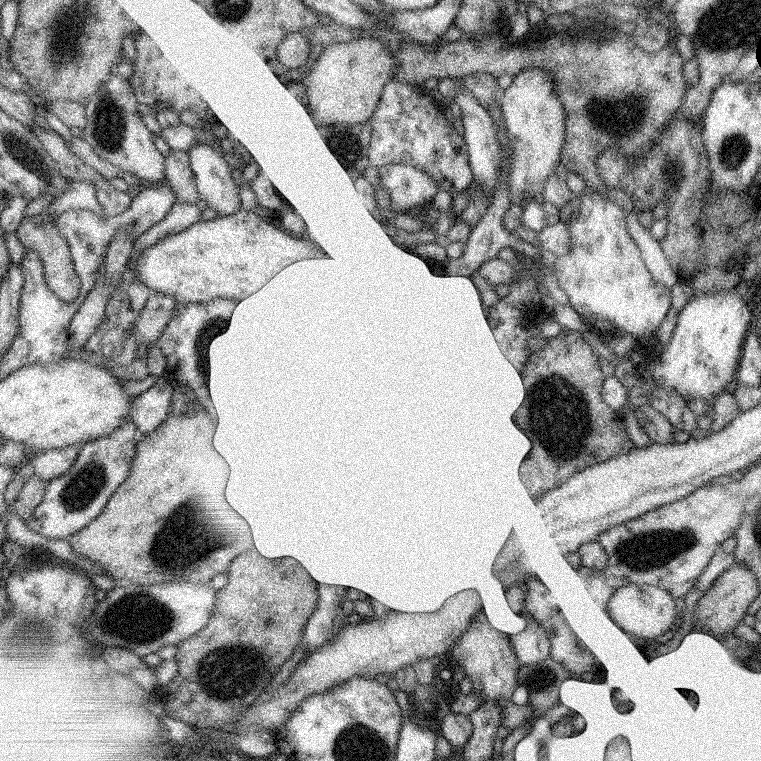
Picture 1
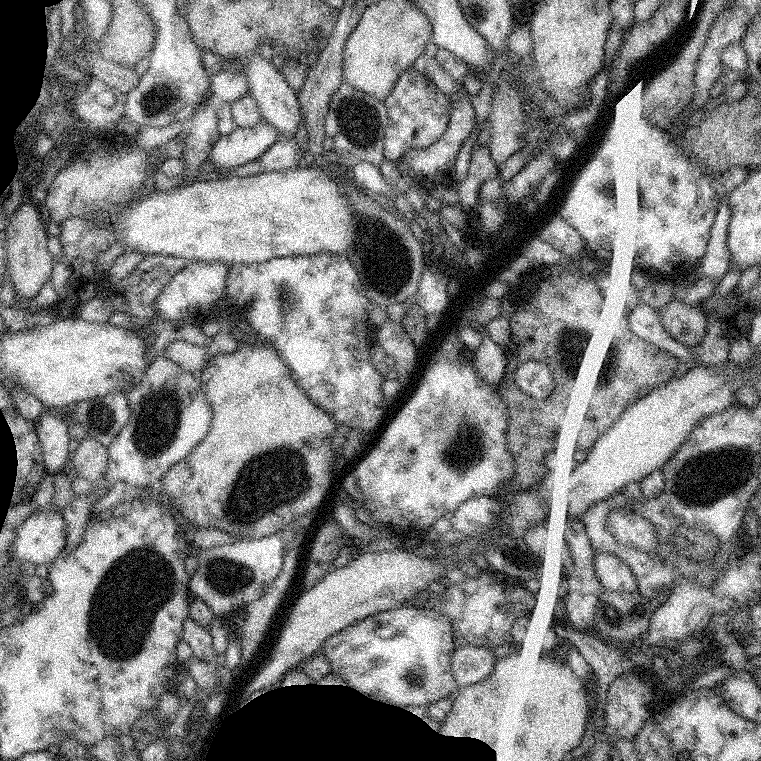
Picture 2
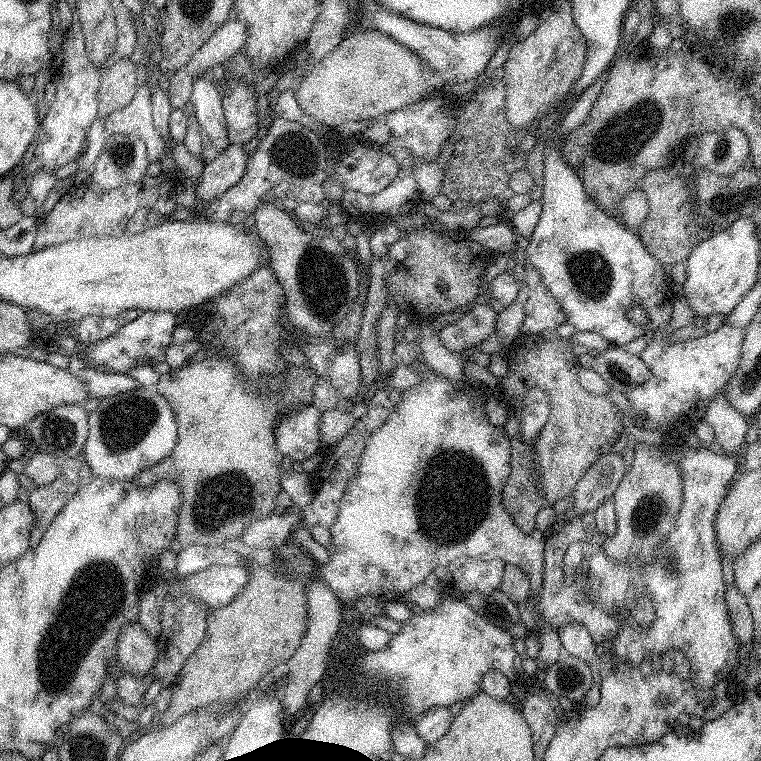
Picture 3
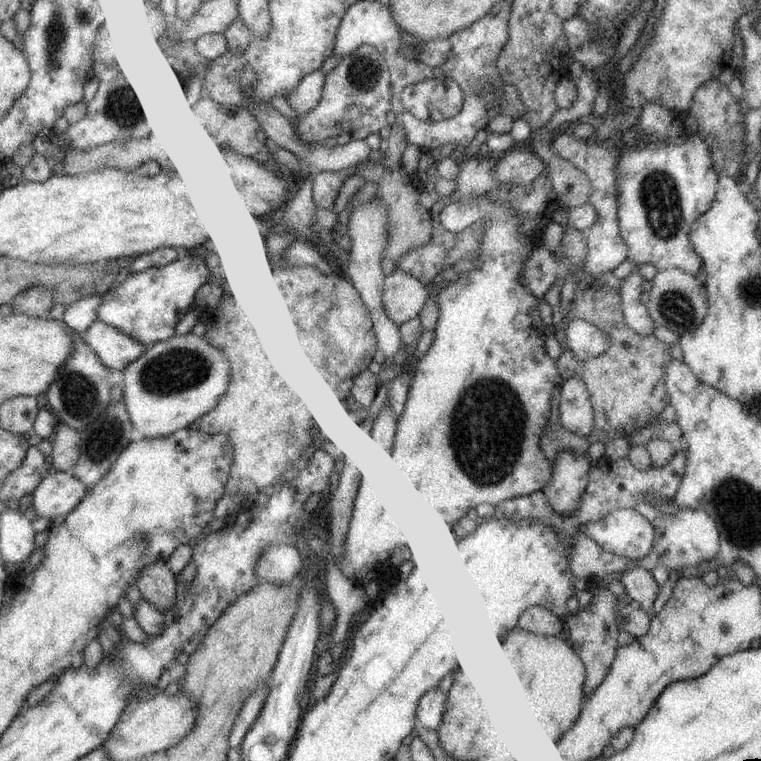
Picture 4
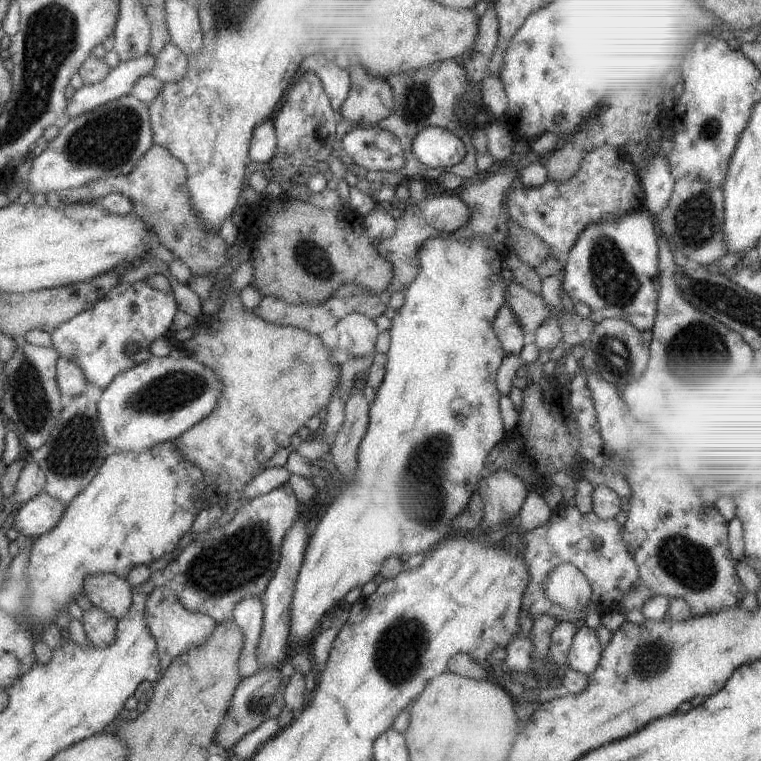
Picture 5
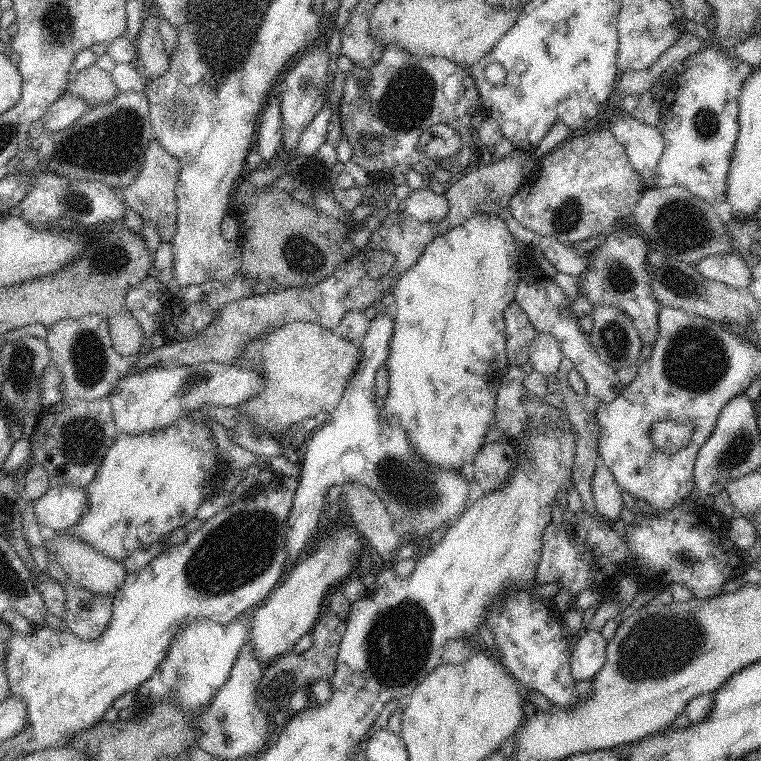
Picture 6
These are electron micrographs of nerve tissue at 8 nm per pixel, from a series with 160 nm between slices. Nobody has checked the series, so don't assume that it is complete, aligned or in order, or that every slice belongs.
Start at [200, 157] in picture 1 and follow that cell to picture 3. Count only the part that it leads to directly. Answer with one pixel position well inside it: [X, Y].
[209, 108]

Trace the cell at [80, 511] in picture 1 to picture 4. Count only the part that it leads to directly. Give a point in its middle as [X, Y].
[175, 383]

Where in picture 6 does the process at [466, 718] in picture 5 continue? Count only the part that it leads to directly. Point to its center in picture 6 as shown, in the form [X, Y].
[461, 713]

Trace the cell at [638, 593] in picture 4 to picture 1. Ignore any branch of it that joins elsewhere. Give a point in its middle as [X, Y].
[529, 641]

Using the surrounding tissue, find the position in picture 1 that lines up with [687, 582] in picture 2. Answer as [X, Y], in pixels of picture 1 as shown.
[631, 630]

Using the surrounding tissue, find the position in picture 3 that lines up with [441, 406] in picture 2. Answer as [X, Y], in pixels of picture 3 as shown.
[437, 473]

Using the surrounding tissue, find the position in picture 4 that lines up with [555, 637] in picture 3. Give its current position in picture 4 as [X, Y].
[604, 579]

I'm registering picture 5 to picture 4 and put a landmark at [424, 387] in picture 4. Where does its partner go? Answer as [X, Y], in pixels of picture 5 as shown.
[371, 436]

